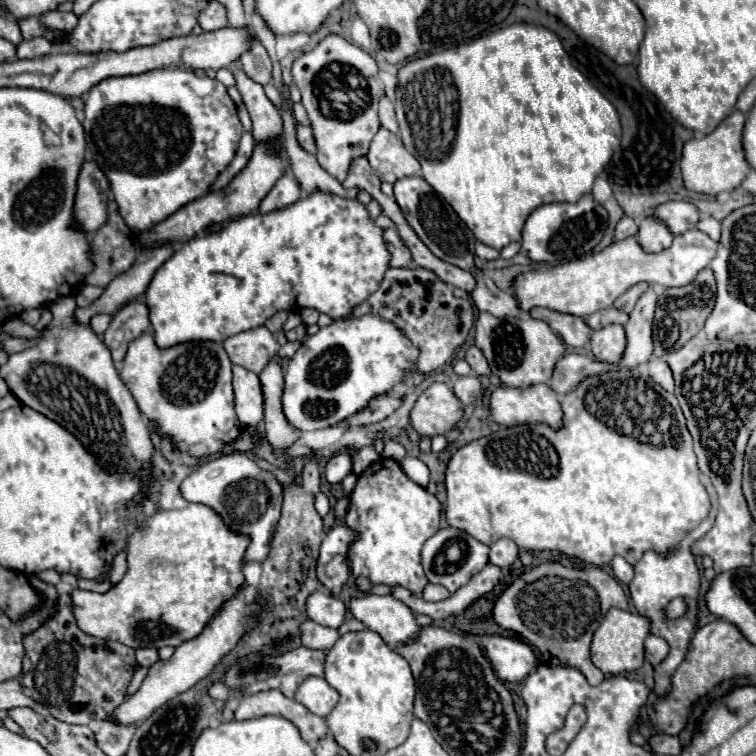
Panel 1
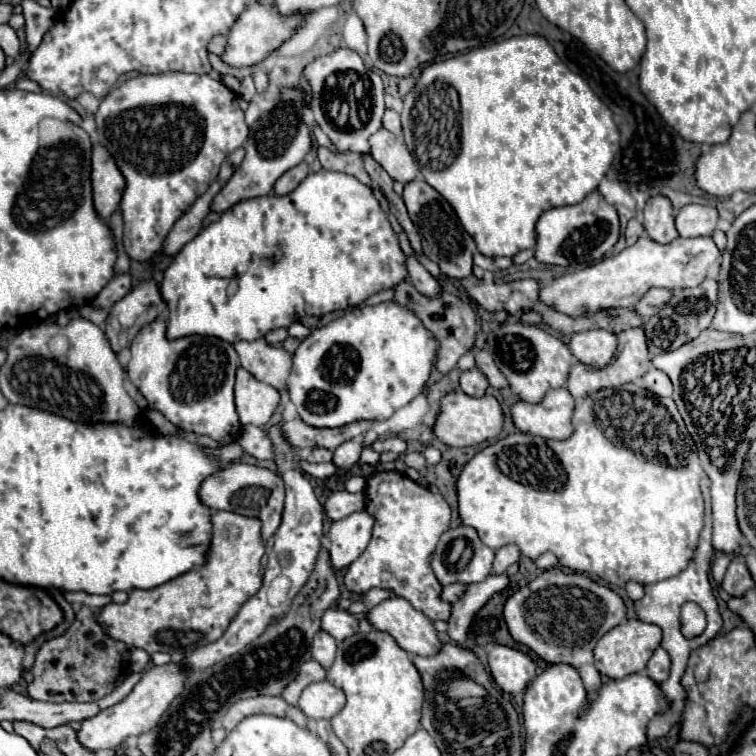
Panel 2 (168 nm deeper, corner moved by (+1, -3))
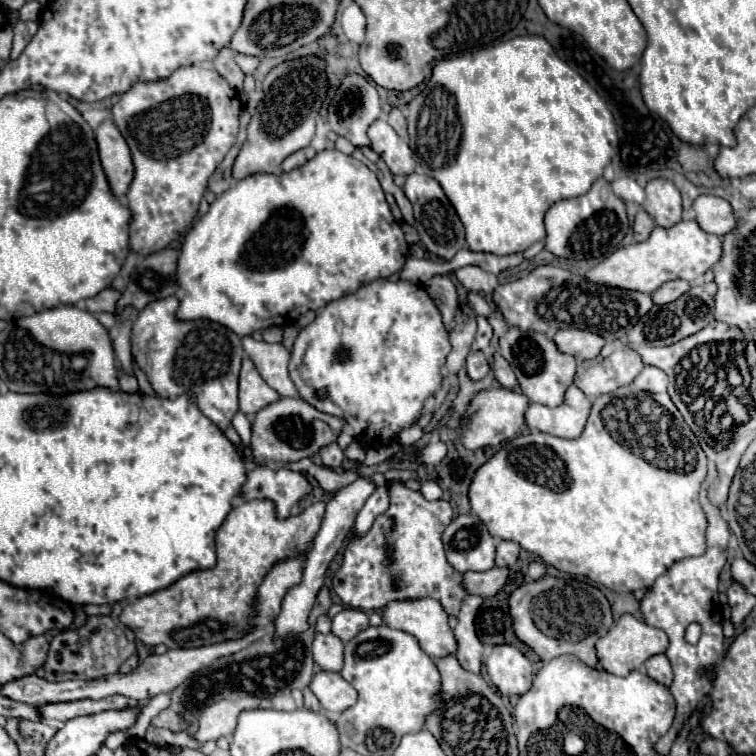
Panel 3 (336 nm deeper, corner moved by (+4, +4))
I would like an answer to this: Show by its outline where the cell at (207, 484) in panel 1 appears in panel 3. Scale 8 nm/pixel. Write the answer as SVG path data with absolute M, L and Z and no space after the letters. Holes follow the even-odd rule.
M257 466L247 474L247 482L243 486L243 496L247 500L273 500L279 518L291 516L293 508L297 508L301 500L309 498L311 492L313 484L301 472L273 466Z

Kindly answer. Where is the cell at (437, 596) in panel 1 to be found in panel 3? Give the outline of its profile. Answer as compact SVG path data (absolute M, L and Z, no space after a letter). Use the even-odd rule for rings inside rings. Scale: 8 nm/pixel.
M491 568L489 572L467 572L463 574L465 588L471 594L489 598L495 596L507 580L507 568Z

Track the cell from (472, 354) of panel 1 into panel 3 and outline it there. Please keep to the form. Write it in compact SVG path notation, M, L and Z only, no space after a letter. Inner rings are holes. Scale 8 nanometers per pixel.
M495 354L493 360L495 360L493 368L495 368L495 378L497 378L497 382L499 382L501 386L505 386L505 388L515 388L515 386L517 386L517 378L515 378L509 362L507 362L501 354Z

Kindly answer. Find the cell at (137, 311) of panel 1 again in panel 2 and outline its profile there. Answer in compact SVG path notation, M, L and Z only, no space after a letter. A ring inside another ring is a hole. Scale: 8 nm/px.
M142 281L112 307L106 319L106 337L114 353L130 347L136 333L162 315L166 315L166 303L158 293L156 283Z

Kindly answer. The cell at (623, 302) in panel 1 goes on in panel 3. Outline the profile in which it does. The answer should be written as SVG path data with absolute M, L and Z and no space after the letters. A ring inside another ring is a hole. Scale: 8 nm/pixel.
M671 280L669 284L663 284L655 294L653 294L653 302L663 306L663 304L671 304L673 300L681 298L687 290L691 288L691 284L687 280Z

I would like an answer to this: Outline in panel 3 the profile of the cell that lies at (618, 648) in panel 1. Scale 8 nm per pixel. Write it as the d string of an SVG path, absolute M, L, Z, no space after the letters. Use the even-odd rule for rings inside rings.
M625 614L621 616L615 626L597 642L597 658L599 658L599 664L615 674L615 676L627 676L631 670L641 670L643 664L655 656L655 654L663 654L669 646L669 640L665 636L665 632L645 624L643 620L637 620L635 616L631 614Z

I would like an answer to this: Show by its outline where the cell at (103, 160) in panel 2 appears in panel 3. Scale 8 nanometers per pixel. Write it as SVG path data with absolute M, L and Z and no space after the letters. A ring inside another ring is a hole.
M107 118L105 122L101 122L95 128L95 138L97 138L97 146L99 146L101 164L105 168L113 194L125 196L133 182L133 174L135 174L127 140L121 136L119 128L115 126L115 122L111 118Z

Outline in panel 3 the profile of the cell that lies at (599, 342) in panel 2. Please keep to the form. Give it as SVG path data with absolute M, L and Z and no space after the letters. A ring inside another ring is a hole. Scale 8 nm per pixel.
M567 328L567 330L559 330L553 336L553 342L557 344L557 348L565 354L575 356L577 360L589 360L595 358L601 348L605 346L605 340L589 330L577 330L577 328Z

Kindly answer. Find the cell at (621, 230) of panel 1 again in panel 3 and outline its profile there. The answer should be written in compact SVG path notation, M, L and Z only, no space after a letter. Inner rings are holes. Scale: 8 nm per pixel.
M639 210L637 216L635 216L635 222L633 222L633 234L635 234L635 240L637 240L637 242L647 240L649 234L651 234L651 230L653 230L653 226L655 226L653 218L651 218L645 210Z

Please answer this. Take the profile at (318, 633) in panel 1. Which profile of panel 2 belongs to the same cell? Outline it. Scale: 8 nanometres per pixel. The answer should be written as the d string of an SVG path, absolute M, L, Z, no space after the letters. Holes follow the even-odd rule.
M318 631L312 641L312 657L324 669L328 669L334 663L334 655L336 655L336 639L326 631Z

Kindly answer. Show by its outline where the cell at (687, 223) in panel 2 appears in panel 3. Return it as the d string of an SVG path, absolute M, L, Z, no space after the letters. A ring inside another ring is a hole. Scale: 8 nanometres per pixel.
M699 196L693 204L693 210L697 212L695 220L709 234L725 236L737 226L737 218L733 214L731 204L719 196Z

